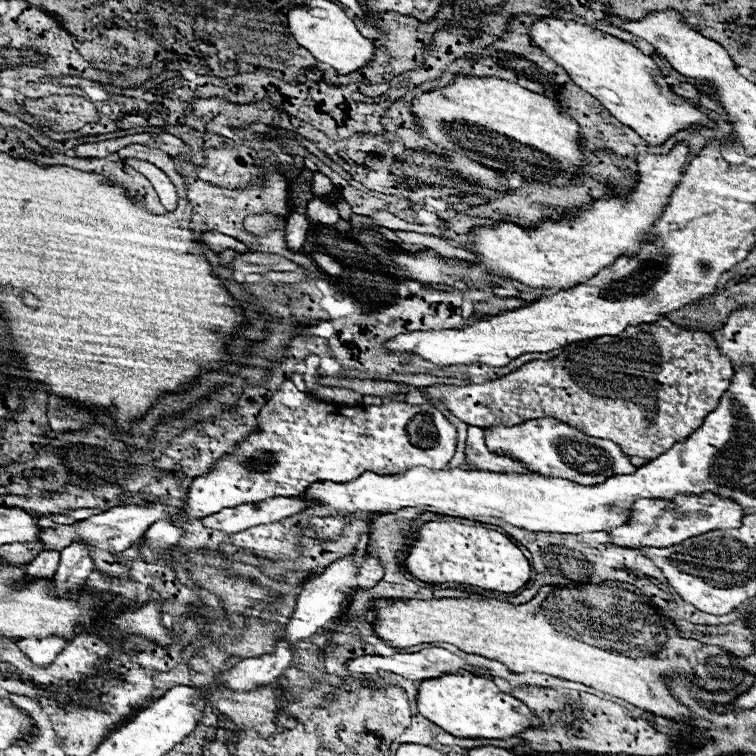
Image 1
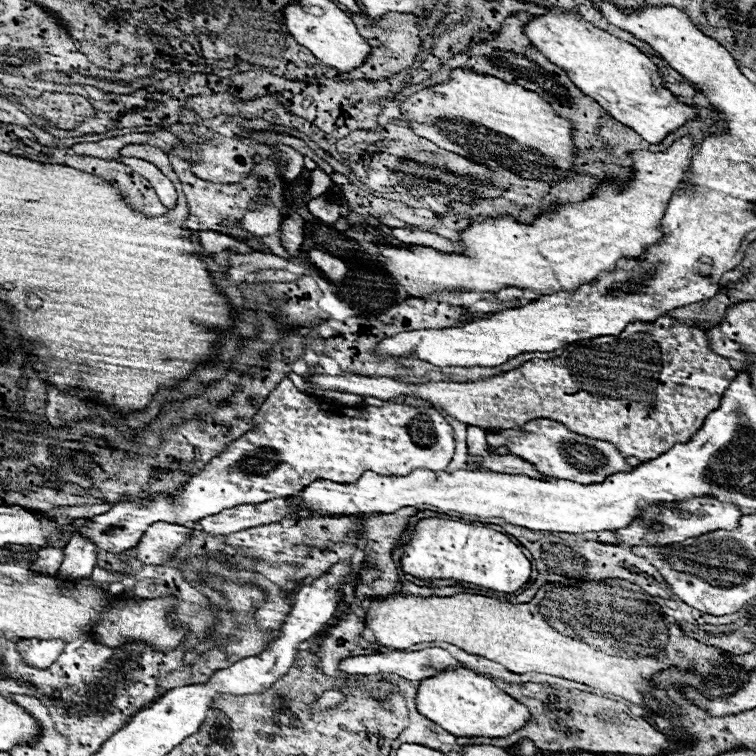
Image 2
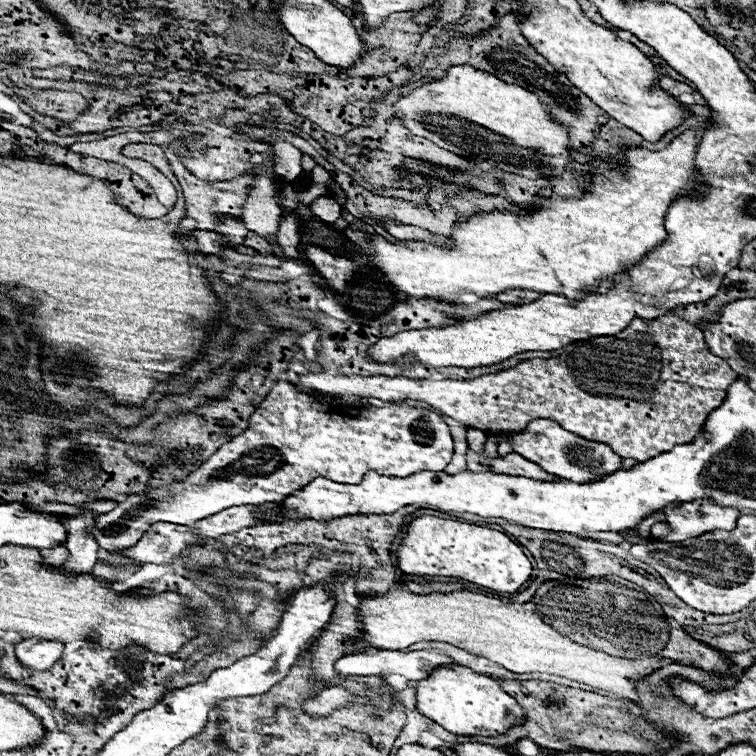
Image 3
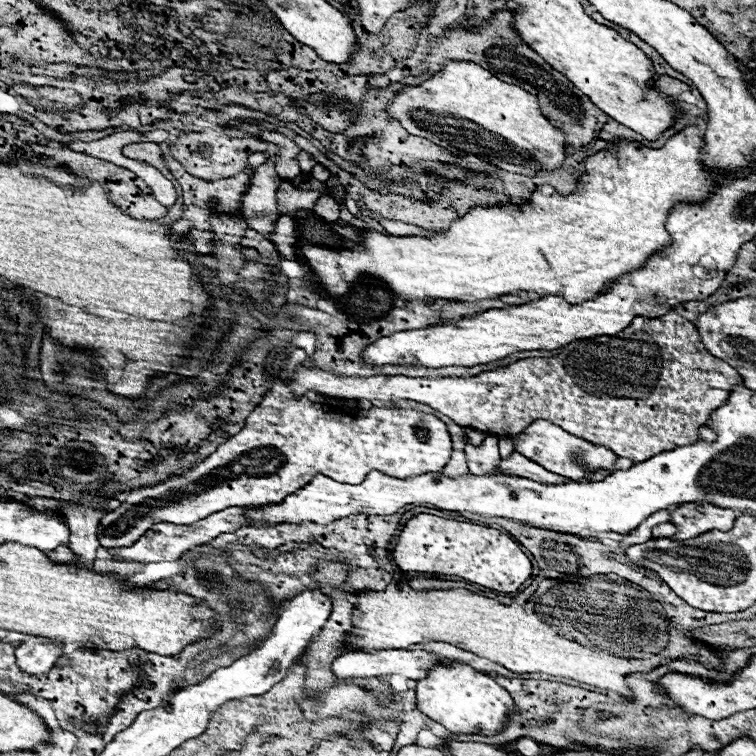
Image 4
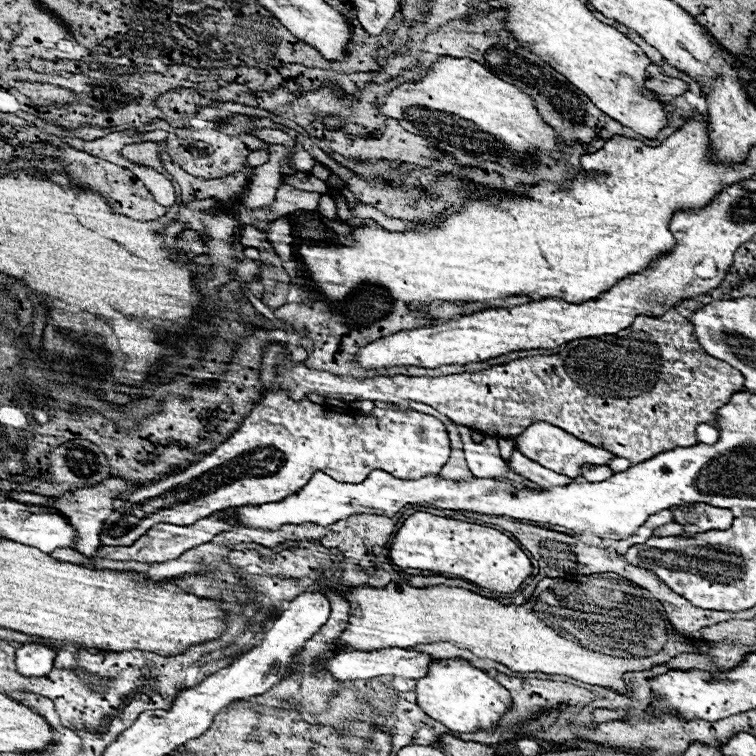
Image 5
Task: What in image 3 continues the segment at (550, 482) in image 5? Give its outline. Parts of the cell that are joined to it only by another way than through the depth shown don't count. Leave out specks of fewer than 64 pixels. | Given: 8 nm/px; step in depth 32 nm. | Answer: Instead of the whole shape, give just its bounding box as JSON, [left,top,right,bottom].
[490,454,556,480]

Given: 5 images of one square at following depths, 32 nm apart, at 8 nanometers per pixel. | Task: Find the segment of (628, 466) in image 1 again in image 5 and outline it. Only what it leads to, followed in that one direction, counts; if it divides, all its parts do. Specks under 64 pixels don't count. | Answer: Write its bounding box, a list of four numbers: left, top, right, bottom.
[516,422,616,478]

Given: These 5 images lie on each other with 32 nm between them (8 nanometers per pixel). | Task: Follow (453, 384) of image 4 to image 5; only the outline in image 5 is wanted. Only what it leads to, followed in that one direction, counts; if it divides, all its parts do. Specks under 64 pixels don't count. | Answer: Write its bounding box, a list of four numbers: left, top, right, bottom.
[262,310,744,464]

